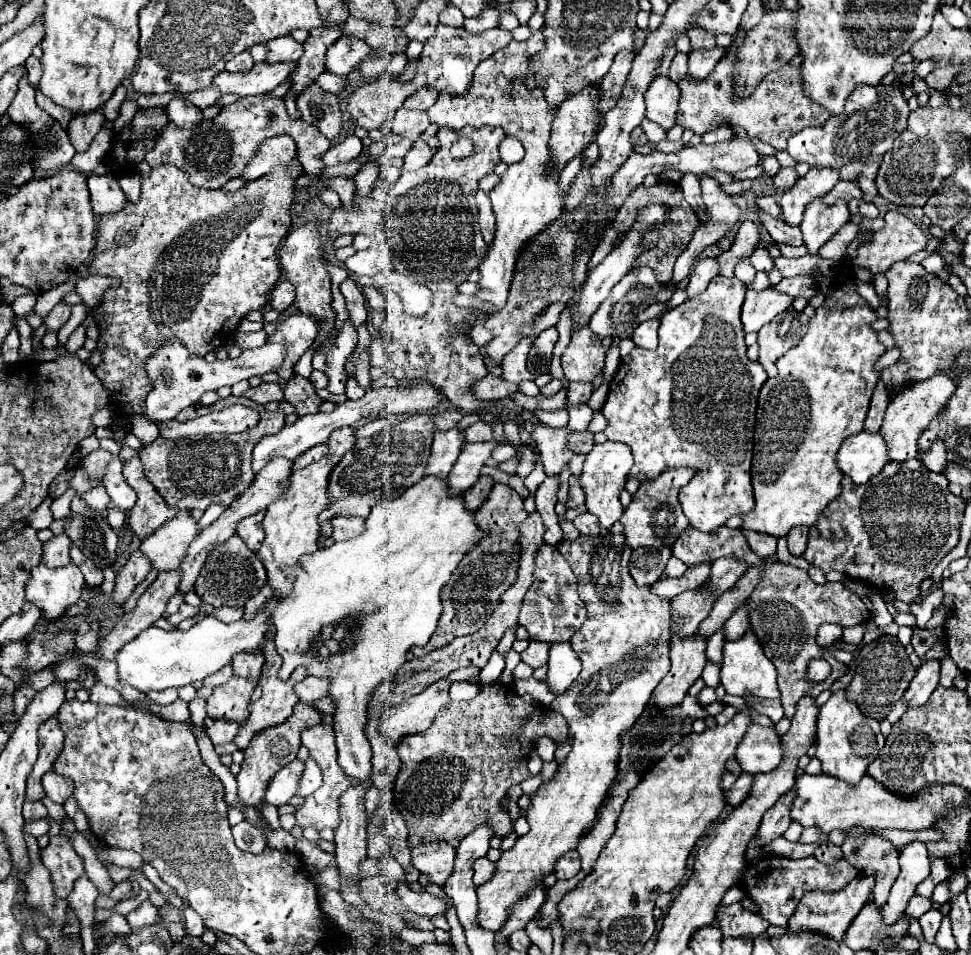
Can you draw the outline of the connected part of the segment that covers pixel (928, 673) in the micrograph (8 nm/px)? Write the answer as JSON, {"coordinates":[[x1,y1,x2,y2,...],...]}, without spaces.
{"coordinates":[[927,660,923,662,923,666,917,670,909,690,903,694,909,702,909,706,921,706,929,700,931,692,937,688,939,684,939,660]]}

